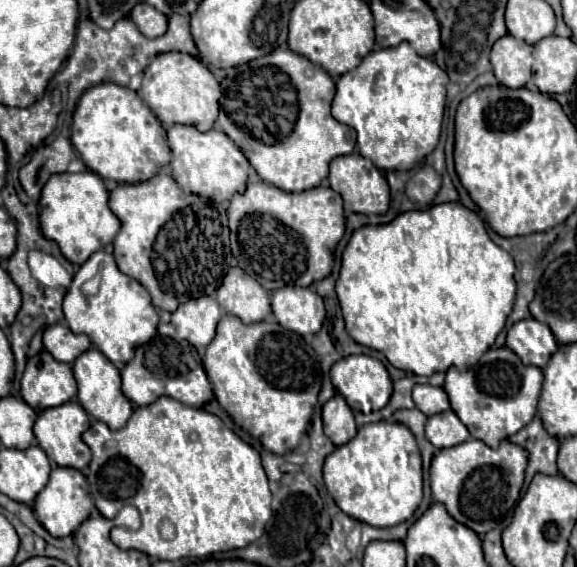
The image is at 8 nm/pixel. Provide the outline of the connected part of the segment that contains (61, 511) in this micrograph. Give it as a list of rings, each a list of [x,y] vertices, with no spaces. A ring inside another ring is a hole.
[[[70,467],[52,469],[48,485],[36,497],[34,511],[36,511],[36,517],[40,519],[40,523],[50,531],[50,535],[54,535],[54,537],[72,535],[76,531],[76,527],[94,513],[94,503],[92,503],[92,499],[88,495],[86,477],[80,471],[74,471]]]

